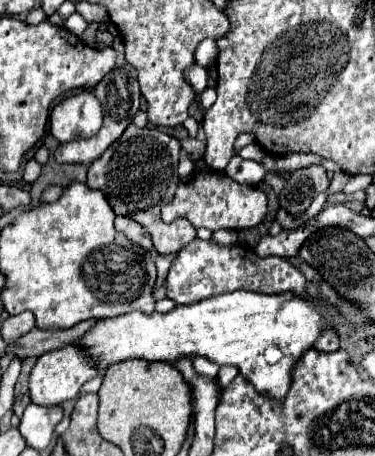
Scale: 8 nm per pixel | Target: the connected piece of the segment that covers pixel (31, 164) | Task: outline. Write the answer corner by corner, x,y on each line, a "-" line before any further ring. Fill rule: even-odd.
34,158
29,160
25,165
23,179
27,183
33,183
42,173
42,165

